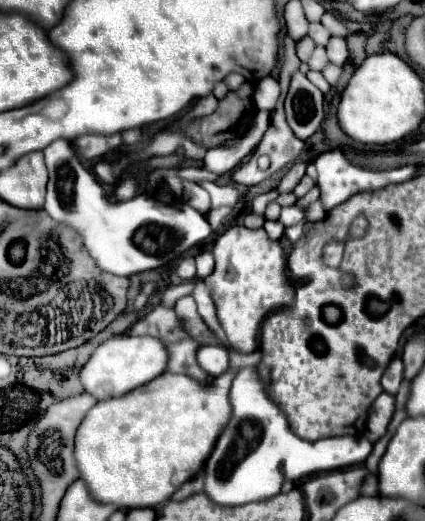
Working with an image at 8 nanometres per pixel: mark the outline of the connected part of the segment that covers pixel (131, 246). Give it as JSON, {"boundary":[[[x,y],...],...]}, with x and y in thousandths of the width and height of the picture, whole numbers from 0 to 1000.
{"boundary":[[[151,267],[108,282],[104,301],[118,332],[104,405],[113,405],[132,428],[174,440],[212,493],[249,524],[306,532],[381,512],[499,447],[485,417],[433,390],[391,393],[339,370],[301,386],[264,390],[226,340],[188,317],[184,301],[165,286],[165,274]]]}

